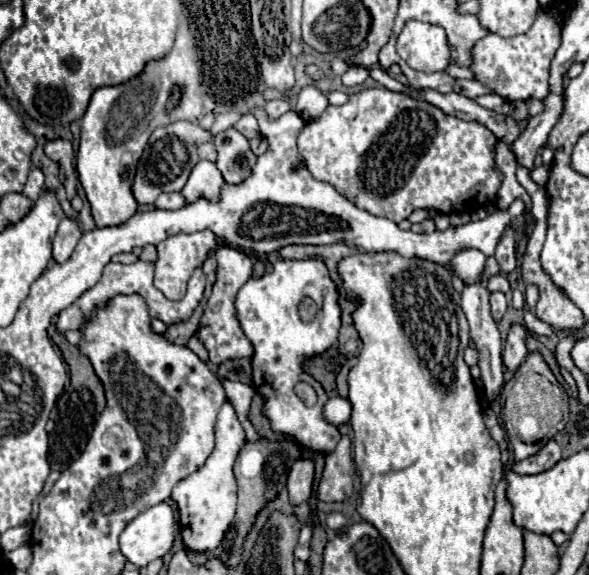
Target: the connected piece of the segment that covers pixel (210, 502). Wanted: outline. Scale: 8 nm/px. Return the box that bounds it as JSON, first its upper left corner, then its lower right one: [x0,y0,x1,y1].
[172,406,246,552]

